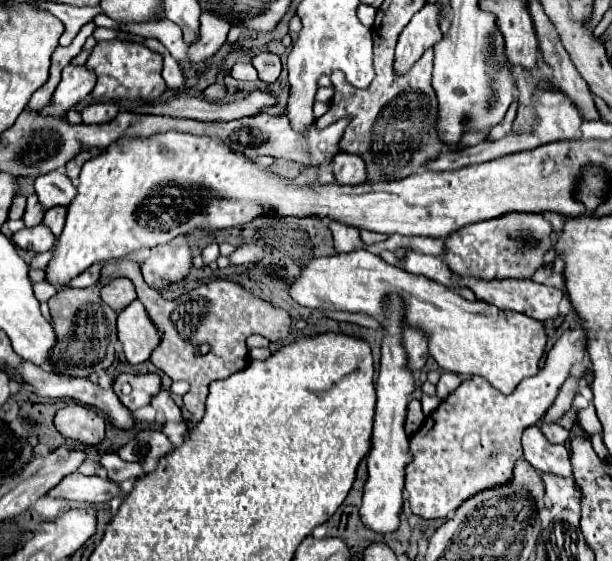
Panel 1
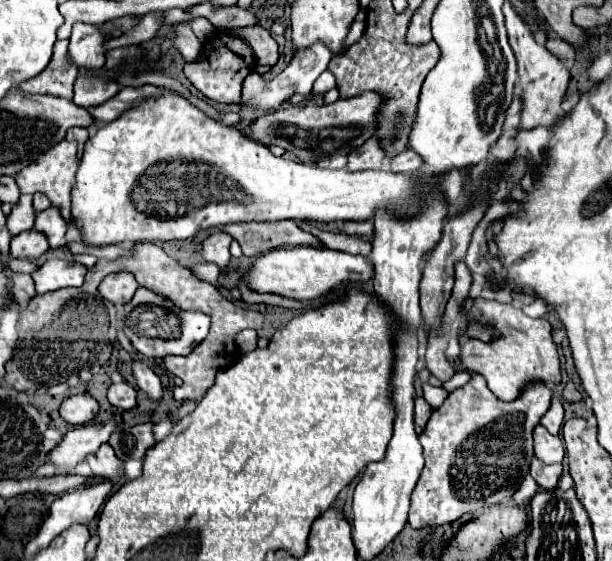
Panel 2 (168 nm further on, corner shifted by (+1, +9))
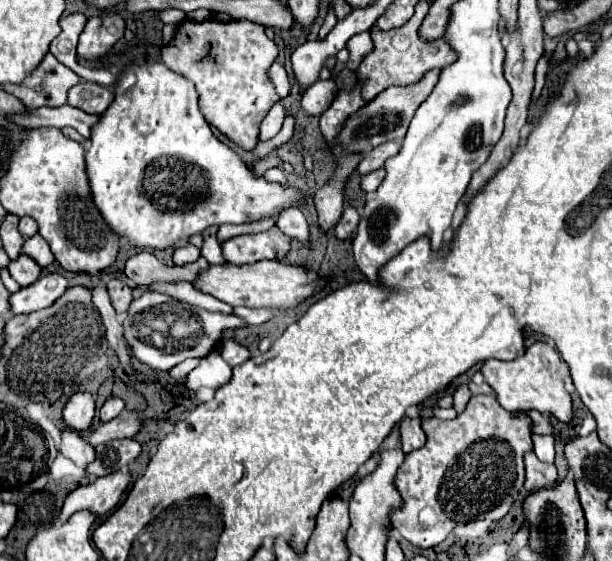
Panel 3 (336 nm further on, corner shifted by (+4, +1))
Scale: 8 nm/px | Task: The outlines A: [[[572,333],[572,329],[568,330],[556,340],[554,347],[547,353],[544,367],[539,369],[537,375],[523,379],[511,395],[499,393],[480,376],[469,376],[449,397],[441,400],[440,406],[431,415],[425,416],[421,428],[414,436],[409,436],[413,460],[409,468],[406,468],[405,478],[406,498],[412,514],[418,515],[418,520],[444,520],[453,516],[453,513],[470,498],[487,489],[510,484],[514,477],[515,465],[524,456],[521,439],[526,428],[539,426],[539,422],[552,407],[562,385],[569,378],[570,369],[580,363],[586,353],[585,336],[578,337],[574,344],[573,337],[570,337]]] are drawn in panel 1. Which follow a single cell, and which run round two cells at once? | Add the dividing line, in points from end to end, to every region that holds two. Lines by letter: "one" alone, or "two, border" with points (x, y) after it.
A: one

